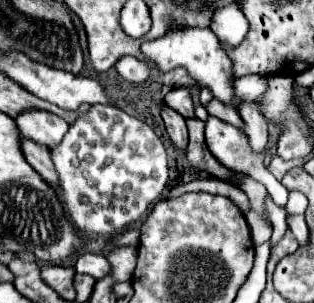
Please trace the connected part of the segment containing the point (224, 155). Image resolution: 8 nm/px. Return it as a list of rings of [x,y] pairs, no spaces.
[[[210,116],[210,118],[206,120],[206,144],[208,144],[210,152],[216,156],[216,160],[218,160],[220,164],[224,164],[226,168],[230,168],[230,170],[234,170],[234,172],[242,172],[242,174],[246,174],[246,176],[250,176],[250,178],[262,182],[262,184],[266,186],[268,194],[272,196],[272,200],[274,200],[278,206],[282,206],[282,208],[286,206],[286,202],[288,202],[288,190],[286,190],[286,188],[280,184],[280,180],[276,180],[276,178],[266,170],[266,166],[264,166],[266,151],[271,148],[270,142],[267,144],[264,152],[254,152],[254,150],[250,148],[250,144],[248,144],[248,138],[246,138],[244,132],[240,132],[238,128],[230,126],[230,124],[224,124],[222,120],[218,120],[218,118],[214,118],[214,116]]]

